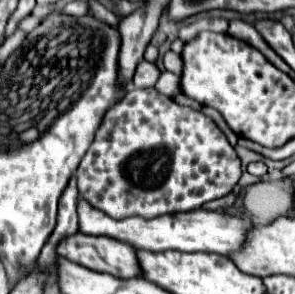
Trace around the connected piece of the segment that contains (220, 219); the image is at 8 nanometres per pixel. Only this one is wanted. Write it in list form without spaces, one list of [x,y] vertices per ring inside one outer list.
[[[86,199],[78,201],[78,231],[86,235],[108,235],[112,239],[130,243],[136,249],[148,249],[148,251],[206,251],[206,253],[218,253],[218,255],[228,255],[236,249],[240,249],[246,231],[250,229],[252,223],[228,215],[228,213],[218,213],[218,211],[206,211],[206,209],[194,209],[186,213],[170,213],[170,215],[160,215],[152,219],[142,219],[138,215],[124,217],[124,219],[114,219],[90,203]]]

